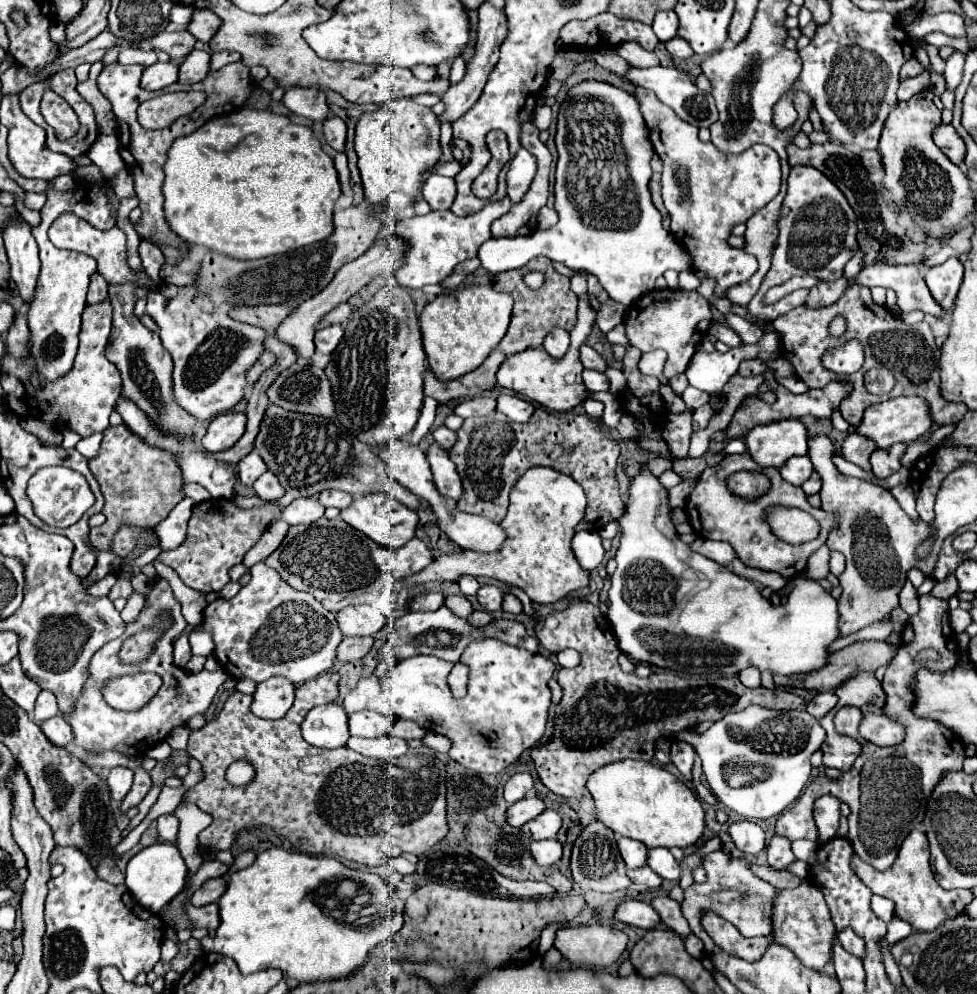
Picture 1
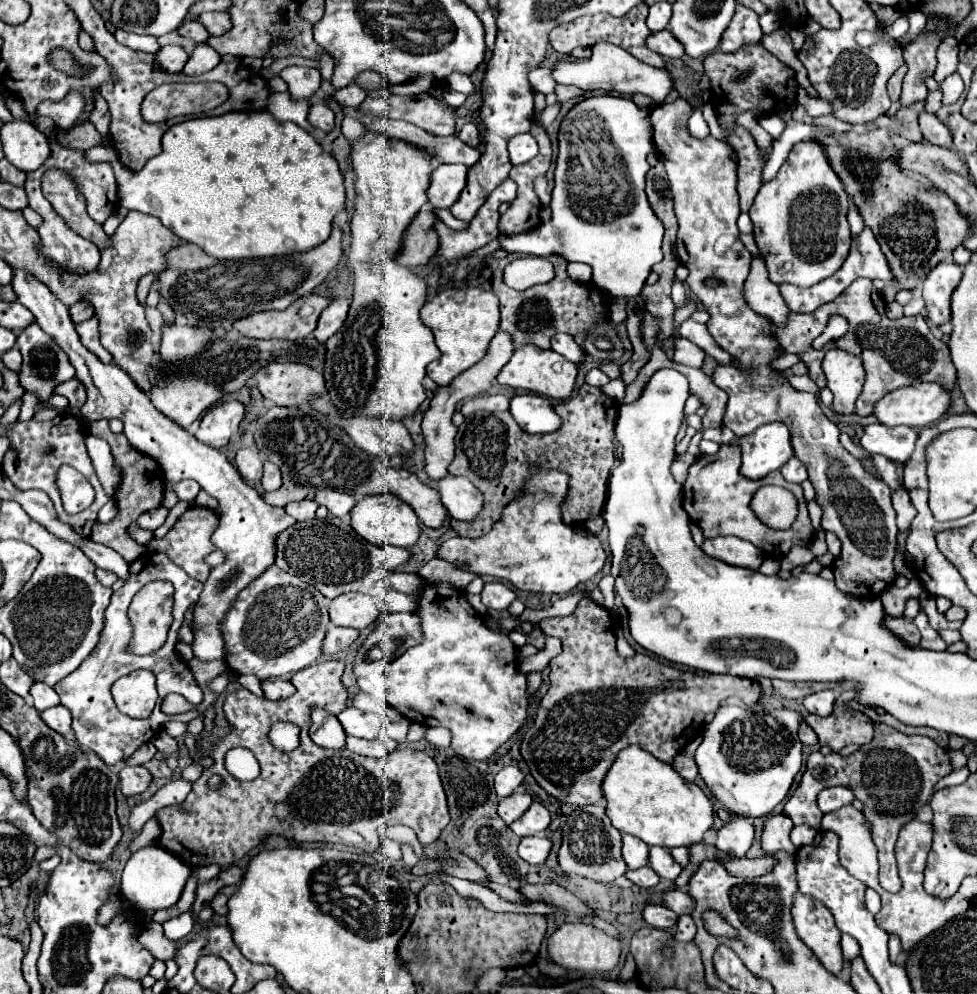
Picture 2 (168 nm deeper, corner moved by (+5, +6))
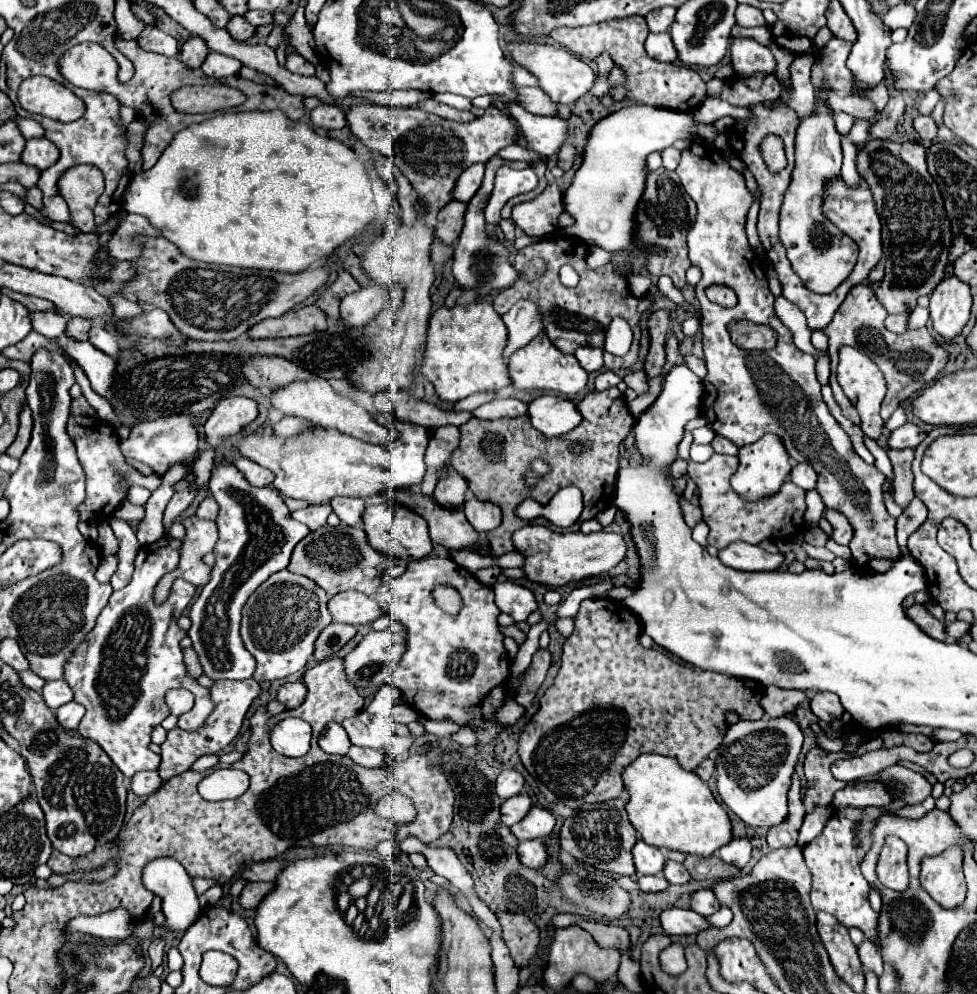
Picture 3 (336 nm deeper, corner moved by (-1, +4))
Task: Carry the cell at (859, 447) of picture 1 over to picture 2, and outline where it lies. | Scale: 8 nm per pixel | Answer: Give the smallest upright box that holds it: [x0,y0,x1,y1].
[860,423,918,463]

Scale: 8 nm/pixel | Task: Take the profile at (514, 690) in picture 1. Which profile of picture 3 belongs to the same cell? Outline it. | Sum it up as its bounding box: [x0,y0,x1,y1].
[374,557,510,747]

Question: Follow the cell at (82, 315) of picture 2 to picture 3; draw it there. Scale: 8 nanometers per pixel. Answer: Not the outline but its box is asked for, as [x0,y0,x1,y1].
[66,317,92,341]

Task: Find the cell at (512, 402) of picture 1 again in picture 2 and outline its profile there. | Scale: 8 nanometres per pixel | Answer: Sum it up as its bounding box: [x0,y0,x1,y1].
[510,393,562,433]

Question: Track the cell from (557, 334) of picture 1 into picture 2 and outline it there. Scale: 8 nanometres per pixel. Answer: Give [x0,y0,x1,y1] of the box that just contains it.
[552,333,582,365]

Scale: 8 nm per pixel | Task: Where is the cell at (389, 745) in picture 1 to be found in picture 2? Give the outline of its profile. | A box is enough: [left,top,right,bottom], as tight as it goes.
[346,737,388,759]

